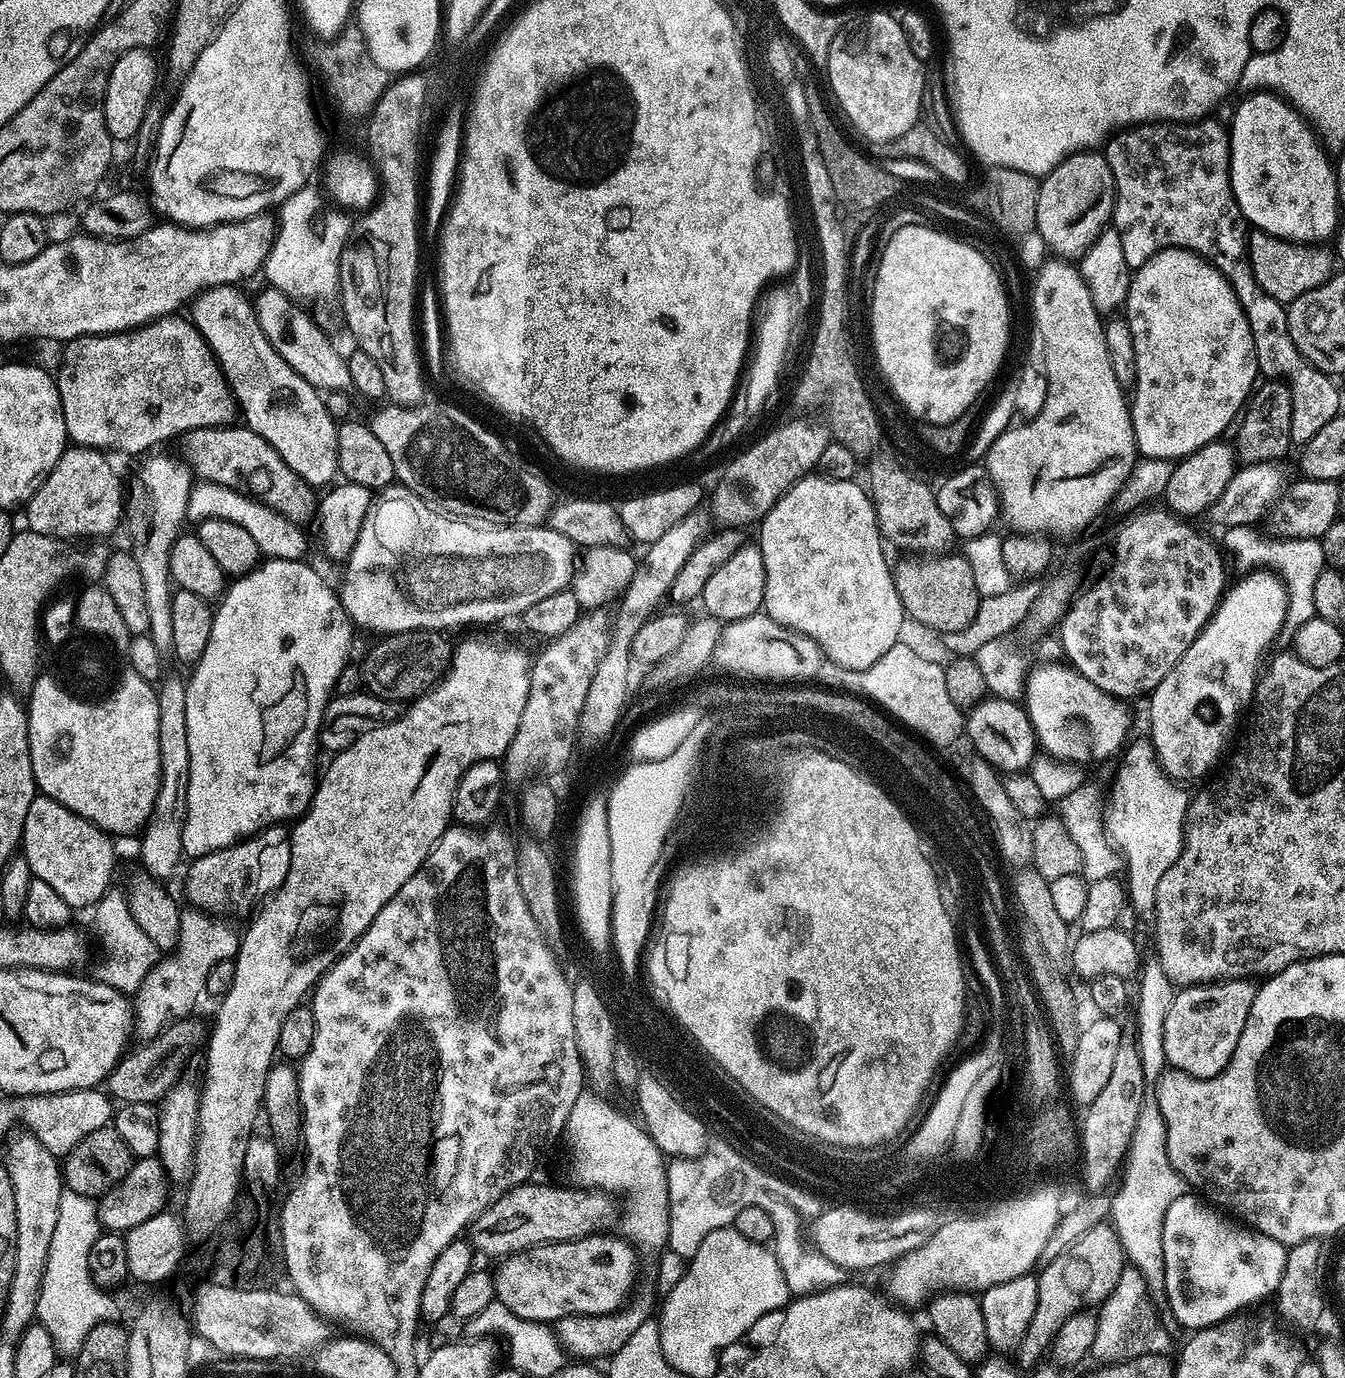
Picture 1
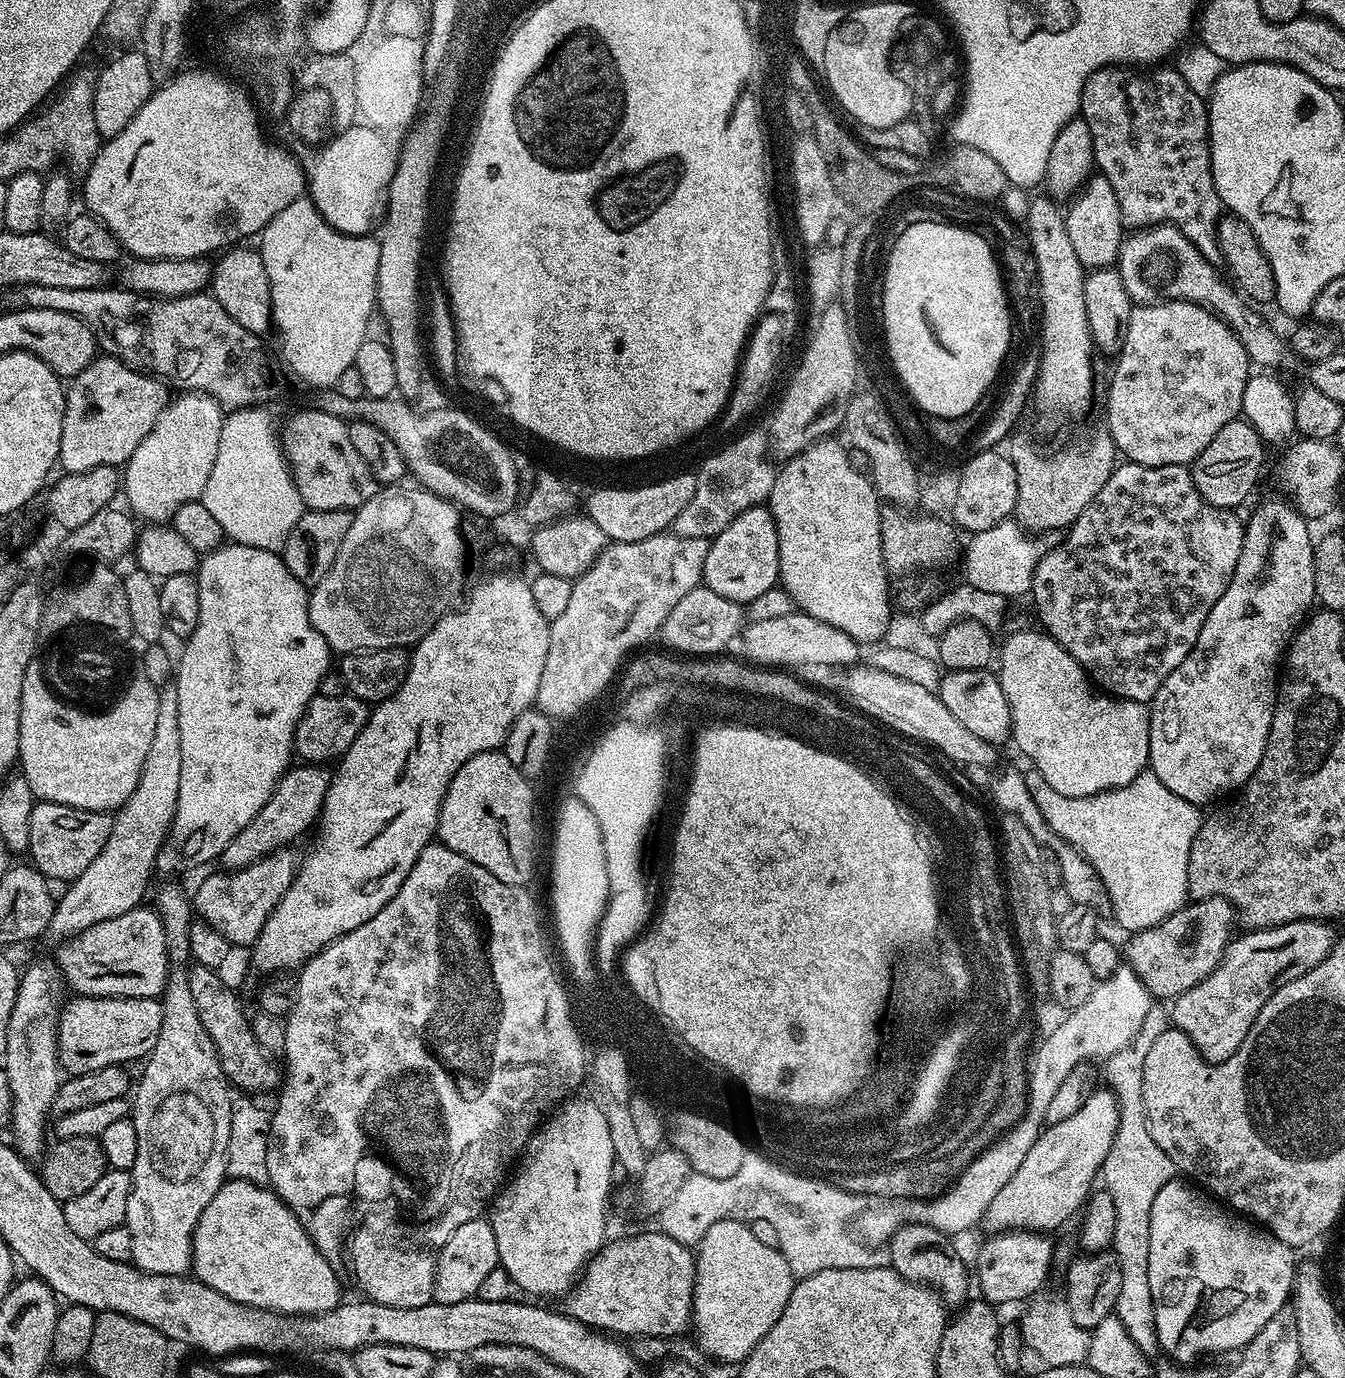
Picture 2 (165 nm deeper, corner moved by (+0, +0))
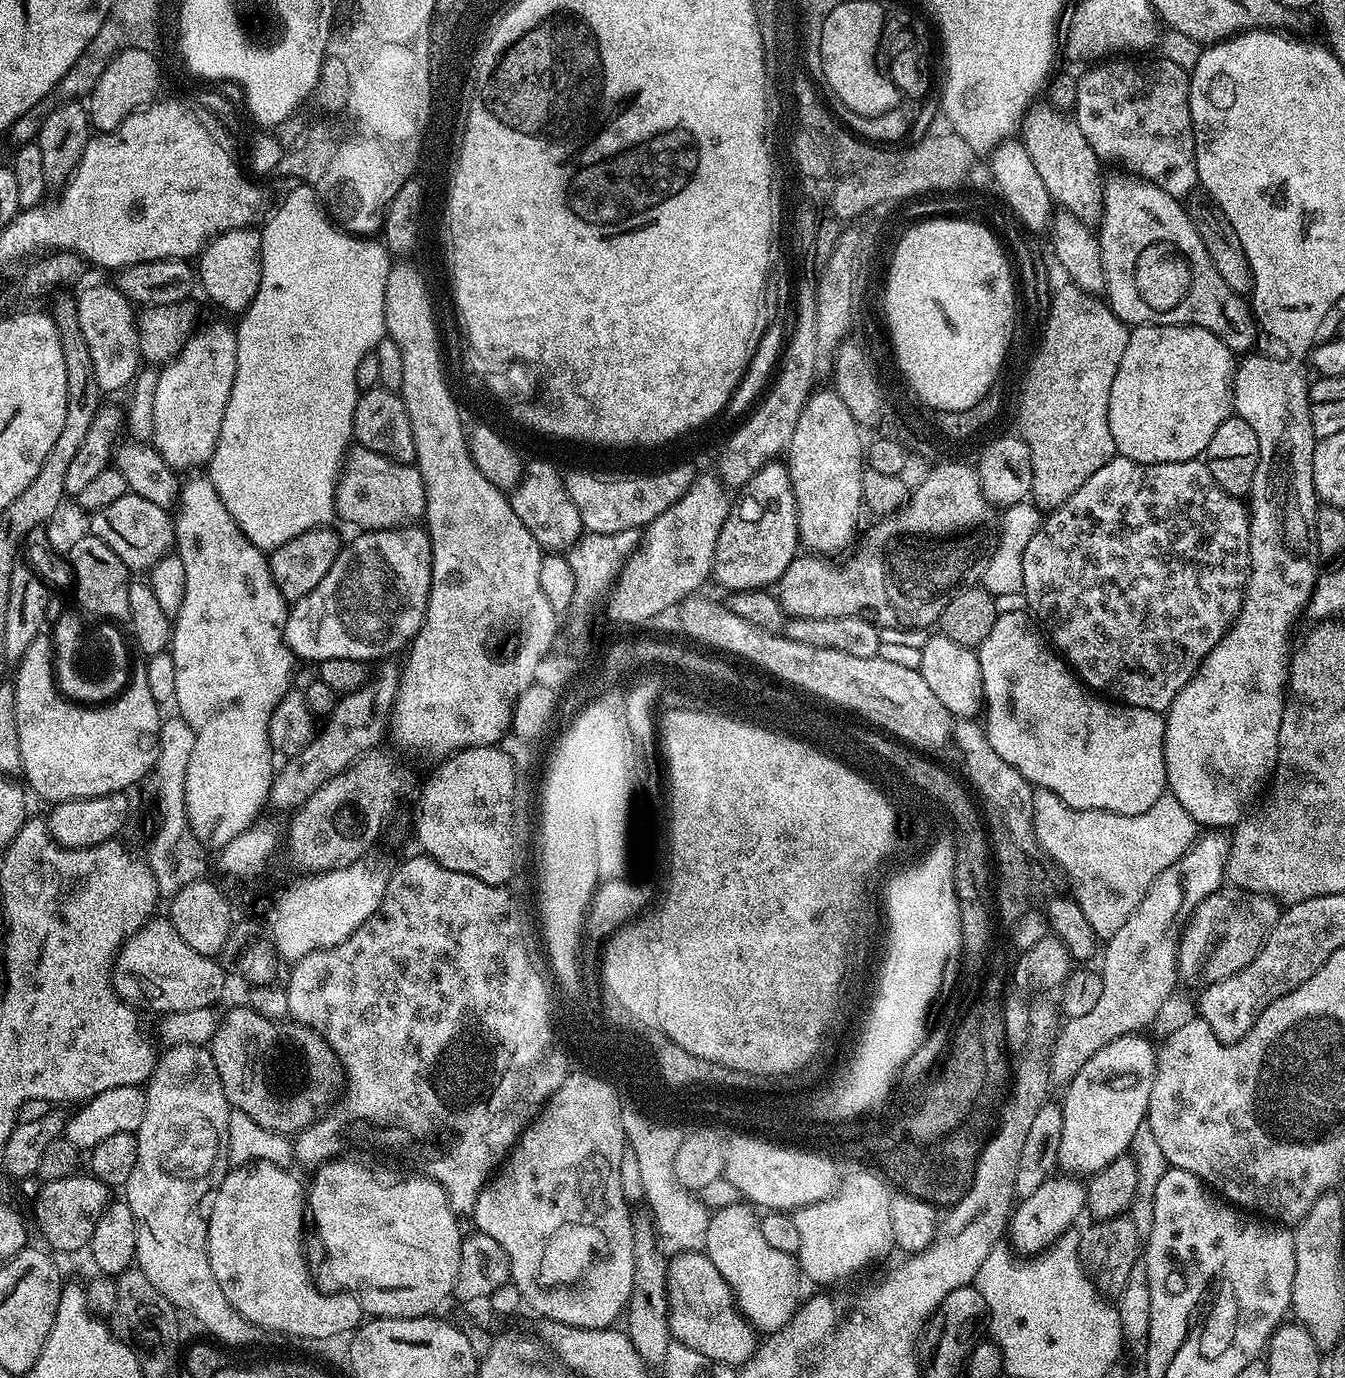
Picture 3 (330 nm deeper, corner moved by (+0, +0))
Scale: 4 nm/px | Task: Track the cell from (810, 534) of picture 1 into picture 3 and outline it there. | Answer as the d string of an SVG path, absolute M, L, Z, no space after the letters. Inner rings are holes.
M834 390L828 392L815 391L808 398L802 414L798 418L798 426L794 426L794 434L786 449L786 467L792 483L796 499L796 517L800 531L800 544L812 554L832 554L840 552L852 539L855 541L856 527L860 524L862 513L862 478L866 468L866 453L859 444L859 428L850 416L846 402L838 398Z

